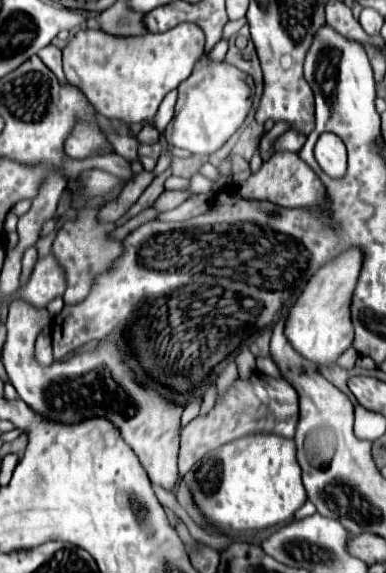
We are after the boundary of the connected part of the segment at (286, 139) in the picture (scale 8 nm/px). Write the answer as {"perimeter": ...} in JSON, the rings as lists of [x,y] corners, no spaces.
{"perimeter":[[[287,130],[285,134],[281,134],[275,142],[273,142],[273,150],[291,150],[291,152],[299,152],[301,148],[303,148],[303,144],[305,144],[305,136],[299,136],[299,132],[295,132],[295,130]]]}

